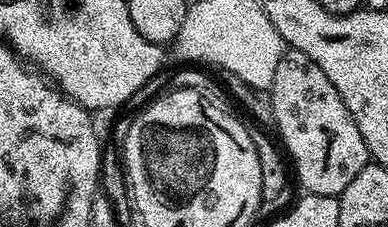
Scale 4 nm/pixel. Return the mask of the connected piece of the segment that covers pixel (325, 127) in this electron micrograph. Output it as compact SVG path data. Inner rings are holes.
M285 49L282 60L278 60L278 69L274 72L270 97L274 130L278 138L280 133L279 141L290 159L295 181L297 178L305 186L303 189L310 194L341 194L346 184L350 184L350 180L354 180L354 176L358 176L358 172L362 172L362 168L369 165L370 155L366 140L362 140L362 132L358 132L358 124L354 124L354 116L350 116L350 108L346 108L342 96L338 96L338 88L330 84L326 72L322 72L322 68L318 68L318 64L310 60L310 56L300 50Z

